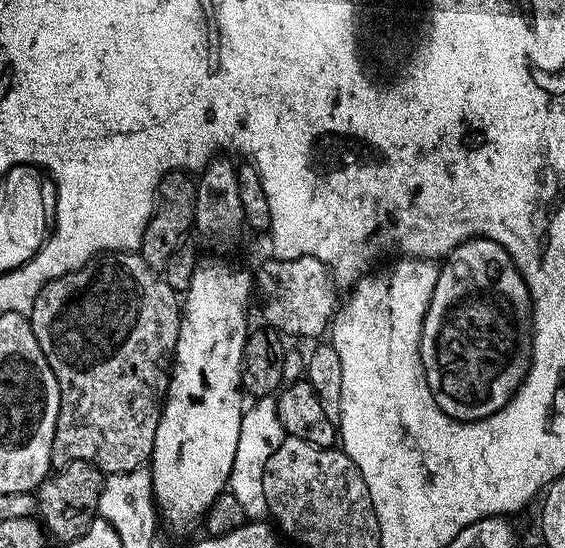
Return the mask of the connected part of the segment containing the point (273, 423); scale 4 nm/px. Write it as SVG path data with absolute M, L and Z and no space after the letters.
M258 397L253 404L241 415L239 445L236 447L235 462L232 463L227 488L235 494L235 498L239 498L239 506L243 506L246 517L250 521L261 522L269 516L267 498L263 495L263 470L268 458L282 444L285 435L274 397Z

